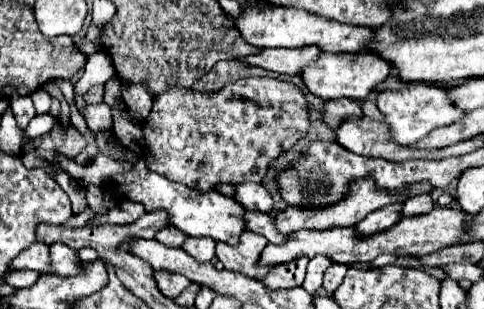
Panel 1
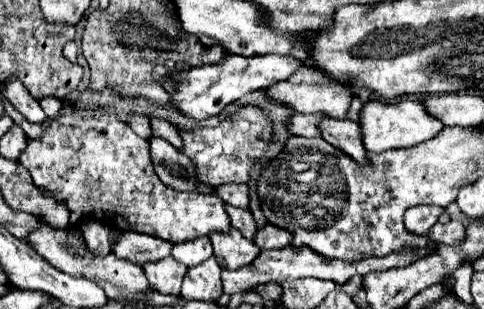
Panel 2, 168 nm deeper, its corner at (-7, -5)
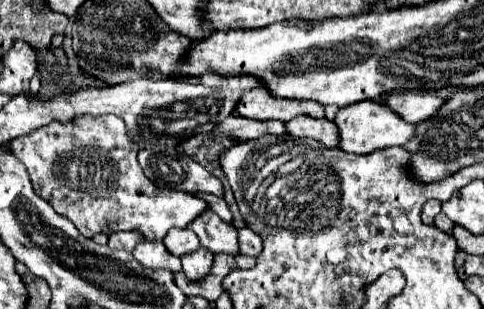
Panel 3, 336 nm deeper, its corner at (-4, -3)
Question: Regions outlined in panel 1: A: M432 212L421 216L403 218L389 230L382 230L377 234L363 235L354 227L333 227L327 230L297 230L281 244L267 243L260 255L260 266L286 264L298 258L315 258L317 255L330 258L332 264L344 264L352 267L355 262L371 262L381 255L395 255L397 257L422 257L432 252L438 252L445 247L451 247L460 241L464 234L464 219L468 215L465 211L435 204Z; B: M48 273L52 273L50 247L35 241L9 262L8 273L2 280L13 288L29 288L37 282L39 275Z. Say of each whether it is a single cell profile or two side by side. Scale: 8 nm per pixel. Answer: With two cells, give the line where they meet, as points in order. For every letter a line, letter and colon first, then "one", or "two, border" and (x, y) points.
A: one
B: two, border (8, 273), (18, 269), (31, 269), (38, 275)

